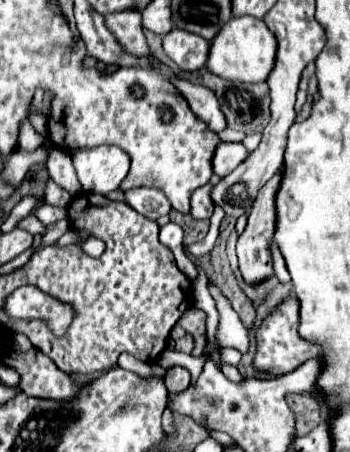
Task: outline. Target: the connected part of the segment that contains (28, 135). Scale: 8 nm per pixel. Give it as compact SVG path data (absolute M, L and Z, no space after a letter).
M23 120L21 122L21 132L19 132L19 142L17 142L17 148L19 150L25 150L25 152L35 152L39 146L43 144L43 136L39 136L33 126Z

